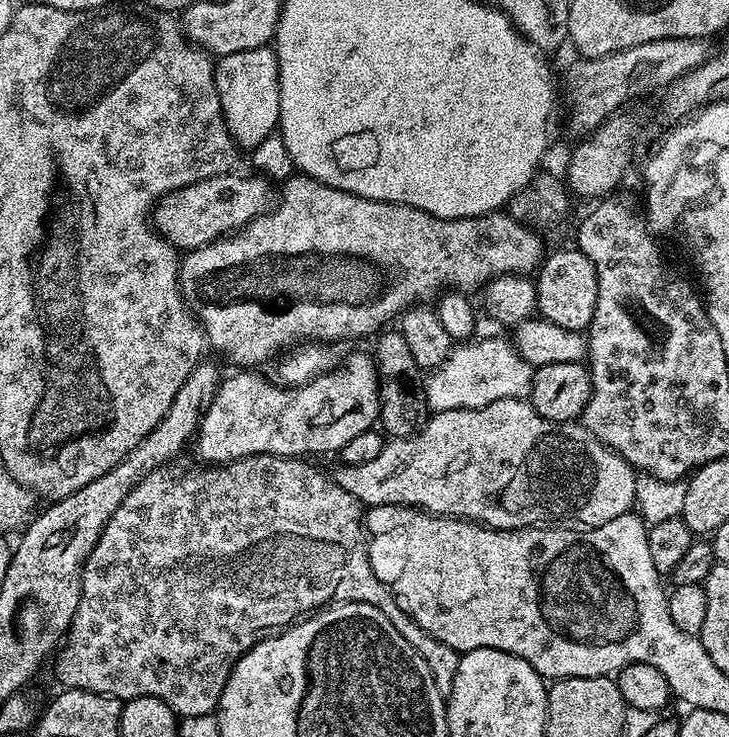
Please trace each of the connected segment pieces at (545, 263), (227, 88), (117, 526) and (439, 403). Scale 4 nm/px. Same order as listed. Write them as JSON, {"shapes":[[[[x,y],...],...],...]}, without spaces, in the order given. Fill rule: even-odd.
{"shapes":[[[[575,246],[564,248],[561,252],[551,252],[549,251],[543,257],[542,263],[534,276],[536,306],[539,315],[543,319],[554,322],[554,326],[560,326],[575,332],[584,332],[589,322],[592,321],[594,306],[598,302],[598,274],[594,270],[594,262],[590,262],[590,258],[586,258],[586,254],[582,254],[579,248]]],[[[268,46],[254,50],[238,50],[238,54],[226,54],[219,57],[215,65],[216,89],[224,111],[224,124],[241,149],[256,148],[258,142],[262,142],[267,136],[277,131],[280,122],[280,71],[275,51]]],[[[260,455],[243,457],[219,466],[200,466],[197,472],[188,472],[185,476],[175,476],[172,472],[166,472],[168,470],[157,470],[143,476],[126,494],[122,504],[114,510],[98,542],[84,559],[84,566],[80,570],[78,610],[55,657],[56,676],[61,680],[61,685],[64,688],[101,692],[103,696],[117,696],[122,702],[143,696],[158,698],[166,702],[166,706],[173,708],[180,718],[210,716],[220,707],[220,695],[230,678],[233,666],[253,646],[333,602],[358,602],[382,610],[382,614],[386,614],[386,618],[394,622],[398,634],[402,634],[402,638],[406,638],[406,642],[410,642],[410,646],[414,646],[414,650],[424,659],[426,666],[430,666],[434,686],[438,686],[440,695],[447,698],[452,693],[454,674],[458,674],[461,653],[446,646],[446,642],[438,642],[438,638],[426,634],[426,630],[422,630],[422,626],[418,626],[418,622],[414,622],[414,618],[410,618],[404,613],[402,606],[398,606],[395,594],[376,577],[370,566],[366,524],[362,519],[360,501],[354,498],[354,494],[346,494],[346,490],[342,490],[342,486],[338,486],[331,475],[323,476],[308,463],[304,458]]],[[[469,339],[453,347],[441,368],[427,377],[424,393],[432,412],[481,408],[502,398],[525,399],[532,391],[532,365],[526,363],[516,350],[515,343],[504,340]]]]}

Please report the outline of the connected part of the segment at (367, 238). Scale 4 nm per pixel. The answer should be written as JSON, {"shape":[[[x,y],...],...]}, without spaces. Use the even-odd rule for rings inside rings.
{"shape":[[[293,174],[289,176],[287,180],[283,181],[283,183],[279,185],[278,196],[279,199],[280,196],[282,199],[284,199],[281,204],[279,201],[279,203],[277,203],[275,206],[269,208],[267,212],[264,212],[258,218],[254,218],[244,228],[240,228],[234,233],[222,236],[220,237],[220,239],[215,240],[214,242],[210,242],[206,246],[202,246],[201,248],[191,249],[191,251],[189,251],[187,255],[185,255],[180,261],[180,293],[182,294],[182,298],[184,299],[185,306],[190,309],[192,315],[196,317],[196,320],[199,322],[201,328],[203,328],[204,339],[206,341],[207,347],[209,349],[217,348],[217,350],[220,351],[226,359],[233,360],[234,363],[238,364],[236,366],[260,366],[256,364],[262,363],[263,360],[270,359],[272,355],[274,355],[273,357],[275,357],[277,354],[283,353],[285,350],[291,349],[293,346],[307,341],[309,338],[319,338],[324,342],[333,342],[332,340],[344,340],[347,338],[347,336],[370,335],[369,337],[371,337],[373,334],[379,333],[385,326],[391,325],[388,323],[390,323],[392,319],[393,323],[393,321],[395,321],[397,318],[403,316],[409,308],[423,305],[425,302],[439,297],[440,294],[445,291],[445,289],[459,290],[465,294],[468,294],[471,293],[471,288],[476,288],[476,290],[483,289],[484,285],[489,284],[490,281],[492,281],[494,278],[498,278],[499,276],[531,273],[533,269],[535,269],[537,265],[541,263],[542,257],[546,252],[546,247],[544,248],[543,242],[540,241],[540,238],[542,238],[541,233],[537,231],[537,229],[529,228],[527,225],[520,223],[519,221],[514,219],[514,217],[505,214],[503,211],[492,212],[489,216],[475,216],[474,218],[458,218],[457,220],[447,220],[446,218],[438,218],[434,214],[426,214],[422,210],[410,207],[408,204],[391,204],[390,202],[382,202],[381,200],[367,200],[366,198],[362,198],[361,196],[355,196],[354,194],[350,194],[349,192],[343,192],[341,188],[331,188],[330,186],[326,186],[322,182],[318,182],[314,178],[310,178],[309,176],[305,176],[303,174]]]}

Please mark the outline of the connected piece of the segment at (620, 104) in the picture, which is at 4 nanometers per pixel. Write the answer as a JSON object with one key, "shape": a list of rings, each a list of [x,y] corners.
{"shape":[[[670,38],[642,42],[605,56],[576,58],[564,72],[562,96],[568,99],[568,128],[583,138],[603,120],[621,111],[631,100],[644,96],[654,88],[667,89],[674,80],[702,66],[710,55],[709,41],[704,38]]]}

